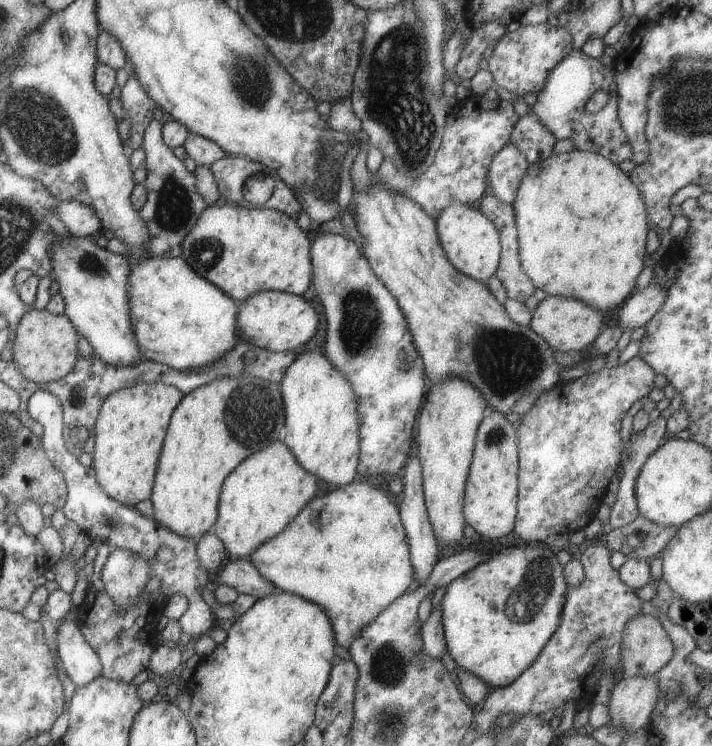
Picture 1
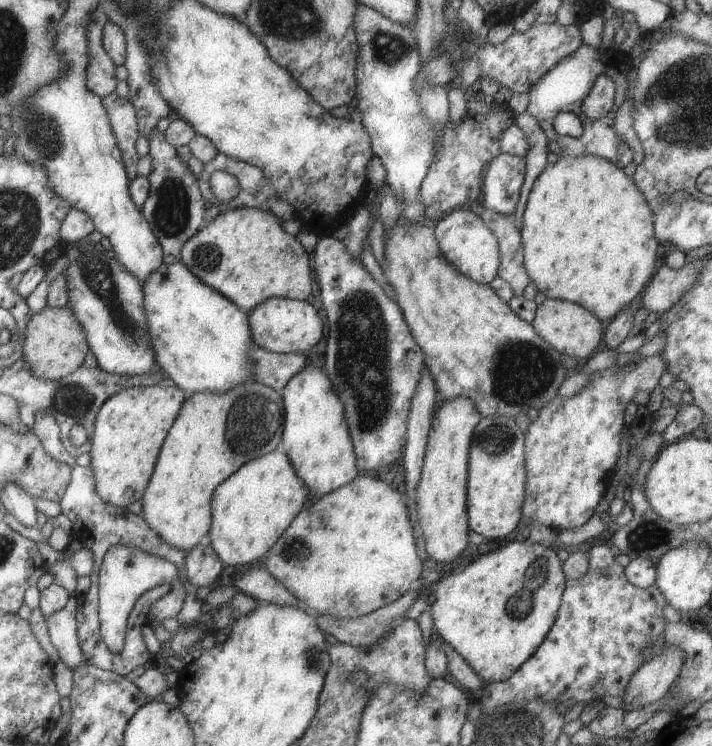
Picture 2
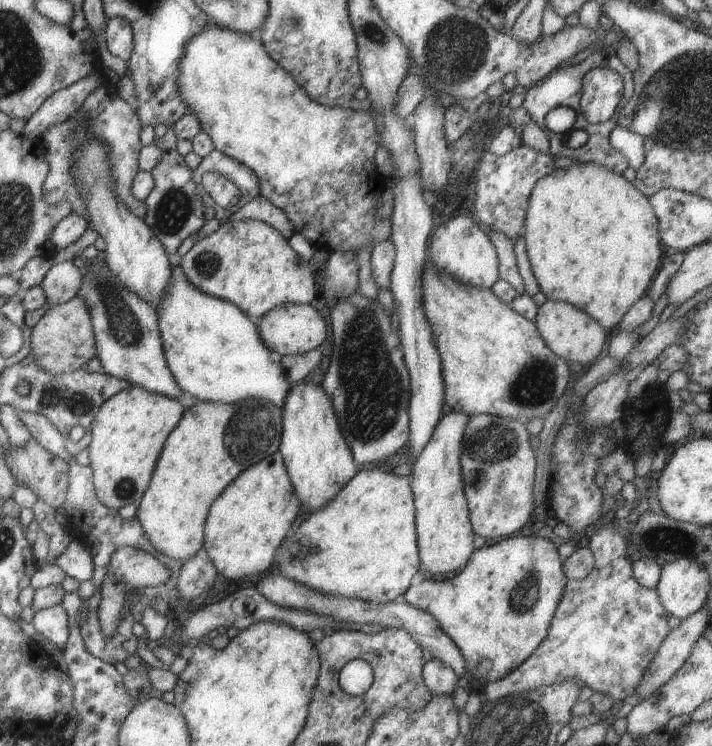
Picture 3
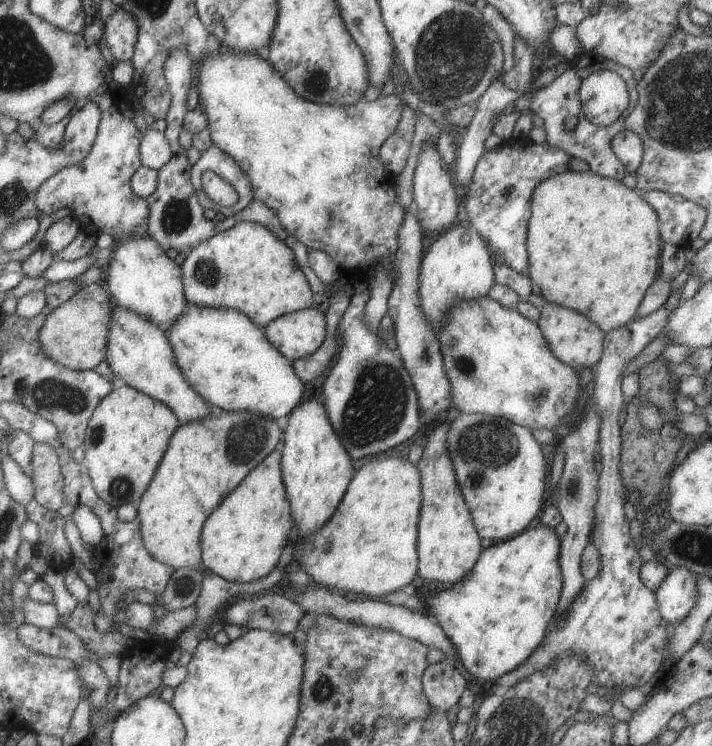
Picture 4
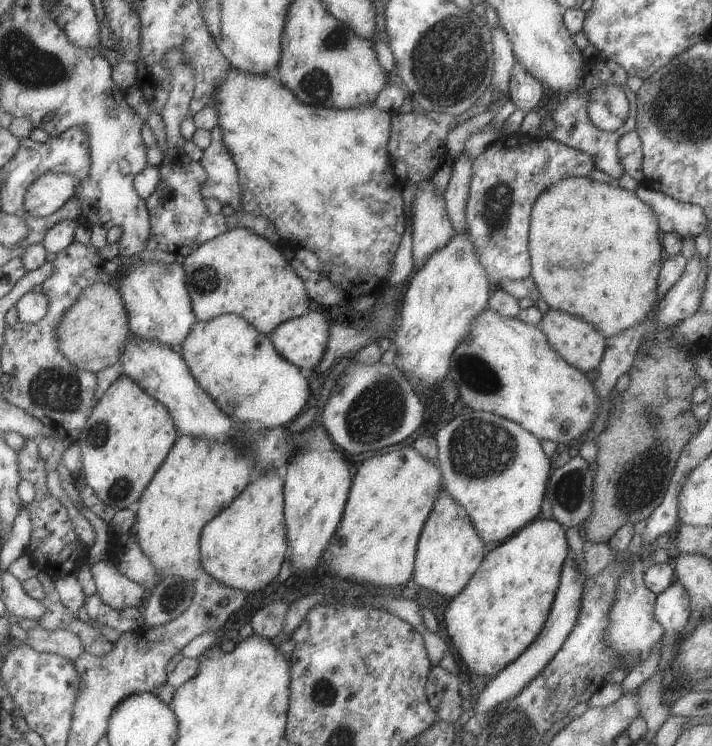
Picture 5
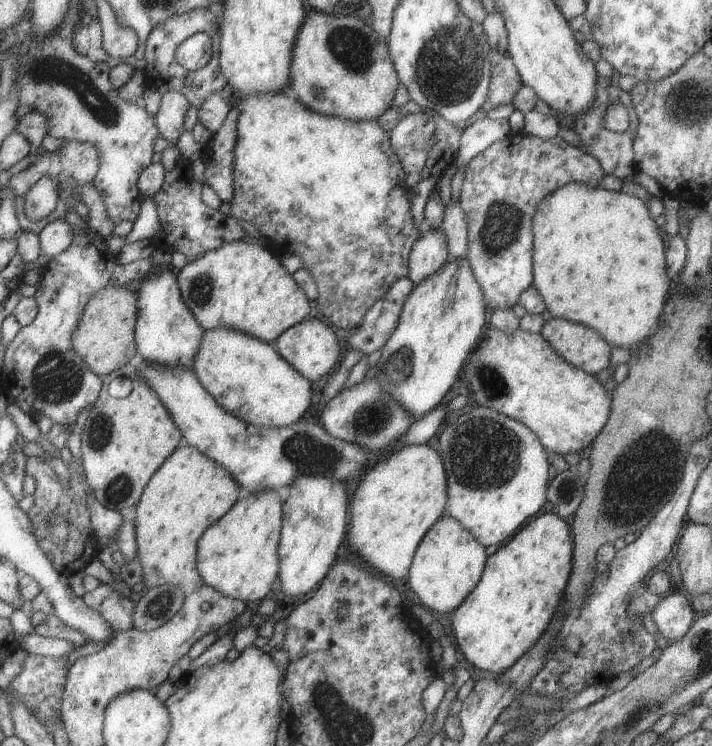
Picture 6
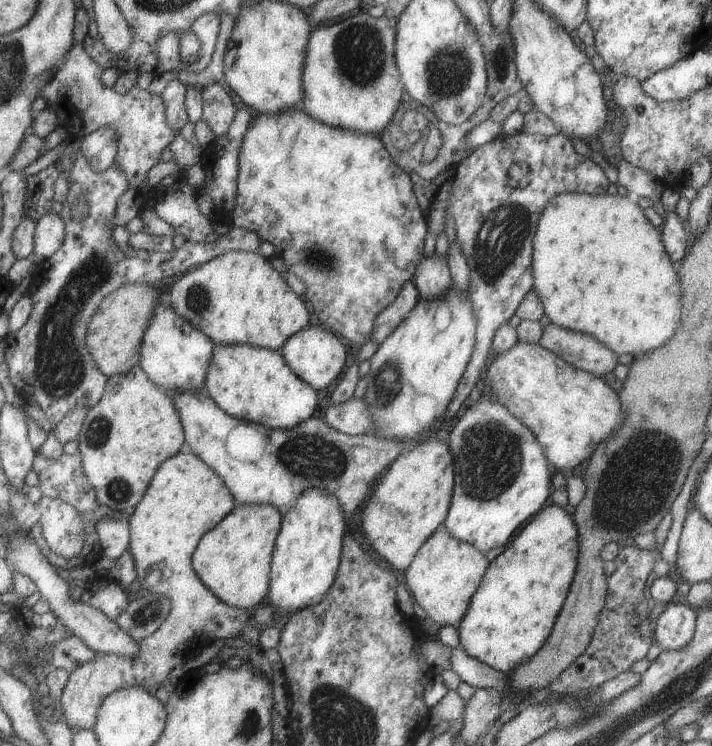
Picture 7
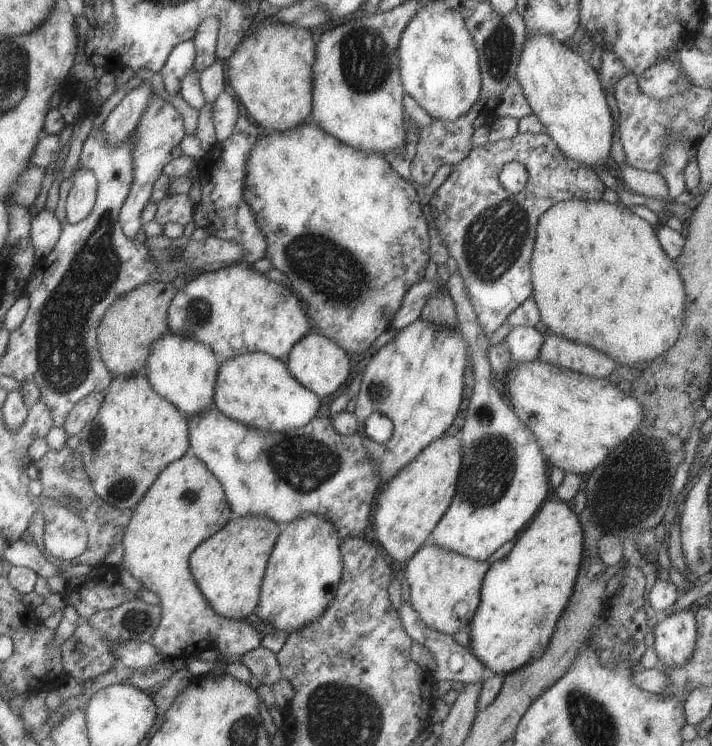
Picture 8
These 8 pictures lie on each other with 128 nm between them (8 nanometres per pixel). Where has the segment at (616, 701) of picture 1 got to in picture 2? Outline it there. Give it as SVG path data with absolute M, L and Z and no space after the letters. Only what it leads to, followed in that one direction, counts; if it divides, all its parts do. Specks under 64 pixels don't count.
M666 642L659 655L639 665L620 696L621 710L626 713L644 707L665 695L679 675L681 656L685 654L679 647Z

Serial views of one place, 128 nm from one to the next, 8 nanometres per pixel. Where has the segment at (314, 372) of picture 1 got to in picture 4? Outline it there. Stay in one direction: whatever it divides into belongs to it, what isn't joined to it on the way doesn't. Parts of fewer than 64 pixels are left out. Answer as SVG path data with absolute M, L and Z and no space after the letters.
M317 397L302 398L287 415L279 450L282 481L293 524L300 530L299 538L303 538L320 529L334 513L354 474L352 458L330 425L324 404Z

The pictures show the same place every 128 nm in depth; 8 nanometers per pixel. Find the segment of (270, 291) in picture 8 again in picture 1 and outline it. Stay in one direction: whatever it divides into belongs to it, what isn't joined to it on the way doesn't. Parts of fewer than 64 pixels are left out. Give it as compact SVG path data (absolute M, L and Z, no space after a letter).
M227 203L206 206L181 247L180 256L191 270L232 300L245 301L265 291L301 296L311 284L307 233L297 226L296 220L277 210Z

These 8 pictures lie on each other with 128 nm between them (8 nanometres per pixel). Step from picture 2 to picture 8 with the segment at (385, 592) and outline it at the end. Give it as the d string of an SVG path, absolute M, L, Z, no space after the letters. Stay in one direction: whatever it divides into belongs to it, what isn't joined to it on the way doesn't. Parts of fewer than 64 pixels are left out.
M441 436L427 444L379 490L373 510L373 533L376 542L393 559L395 566L401 566L420 547L427 543L431 530L447 511L457 487L459 470L463 460L461 442L453 436Z

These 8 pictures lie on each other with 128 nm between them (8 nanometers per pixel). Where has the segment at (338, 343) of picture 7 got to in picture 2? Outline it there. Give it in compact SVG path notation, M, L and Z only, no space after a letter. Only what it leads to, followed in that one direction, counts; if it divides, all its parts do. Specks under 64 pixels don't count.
M268 298L255 305L246 315L252 342L270 353L307 354L307 351L323 336L321 318L307 300Z

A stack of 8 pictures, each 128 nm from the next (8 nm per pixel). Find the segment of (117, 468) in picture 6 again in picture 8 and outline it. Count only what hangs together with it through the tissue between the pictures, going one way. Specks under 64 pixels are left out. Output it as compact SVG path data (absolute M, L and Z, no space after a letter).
M143 370L131 376L113 377L105 392L95 418L77 434L80 447L78 451L95 494L112 508L132 510L142 500L161 470L185 455L189 448L187 420L171 402L152 390Z

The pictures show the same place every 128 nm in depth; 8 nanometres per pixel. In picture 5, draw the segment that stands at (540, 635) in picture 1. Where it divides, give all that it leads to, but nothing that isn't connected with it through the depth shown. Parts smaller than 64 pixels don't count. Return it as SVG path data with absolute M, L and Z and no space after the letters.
M533 520L483 556L467 586L449 601L445 631L469 672L494 676L514 662L543 629L569 548L565 529L552 520Z

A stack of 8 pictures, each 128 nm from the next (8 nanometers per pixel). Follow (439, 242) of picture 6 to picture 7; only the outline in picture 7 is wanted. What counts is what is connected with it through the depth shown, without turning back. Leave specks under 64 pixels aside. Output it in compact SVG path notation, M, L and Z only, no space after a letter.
M437 253L424 254L417 261L410 281L415 285L421 299L442 296L452 284L446 259Z

